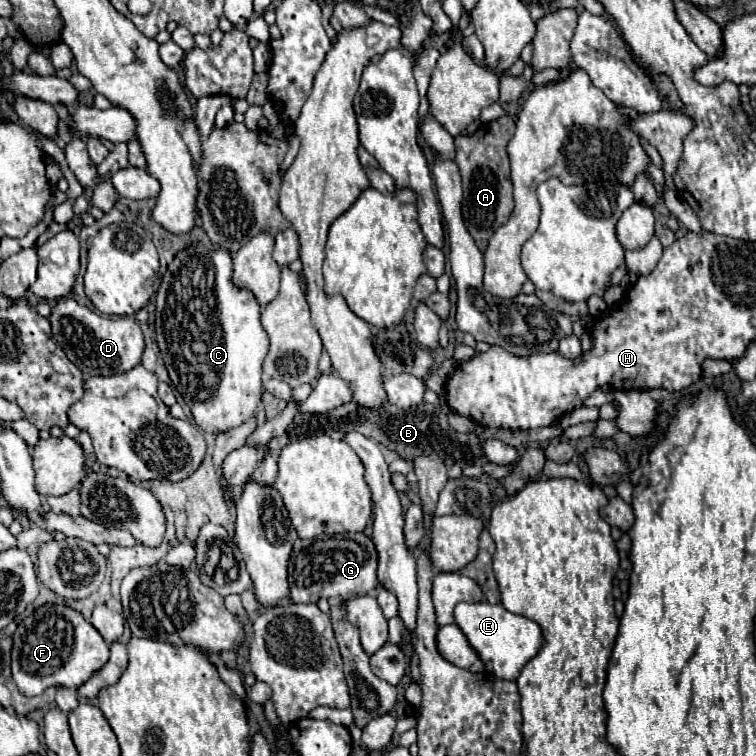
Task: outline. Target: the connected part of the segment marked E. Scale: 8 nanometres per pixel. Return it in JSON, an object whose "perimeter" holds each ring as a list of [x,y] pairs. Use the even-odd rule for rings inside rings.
{"perimeter":[[[486,601],[480,603],[458,603],[454,609],[456,625],[462,629],[474,651],[480,655],[488,673],[494,669],[494,677],[516,681],[522,667],[542,649],[544,635],[538,623],[524,615],[516,615],[504,609],[504,605],[492,605]]]}

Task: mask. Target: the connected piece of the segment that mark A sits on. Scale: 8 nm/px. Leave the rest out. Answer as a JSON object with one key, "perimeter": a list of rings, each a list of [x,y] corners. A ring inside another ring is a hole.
{"perimeter":[[[502,115],[492,123],[484,123],[478,127],[474,135],[460,135],[456,139],[456,163],[462,173],[464,201],[462,201],[462,217],[468,233],[474,237],[480,251],[486,249],[486,243],[494,229],[506,223],[514,209],[512,201],[512,181],[510,181],[510,157],[506,151],[508,141],[514,135],[516,121],[510,115]]]}

